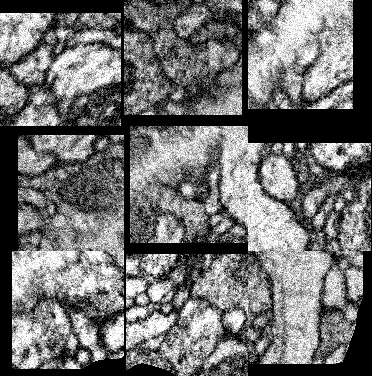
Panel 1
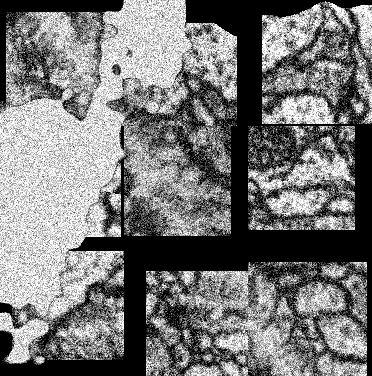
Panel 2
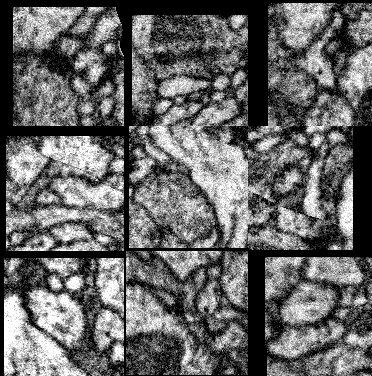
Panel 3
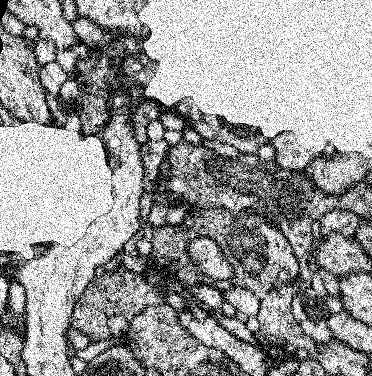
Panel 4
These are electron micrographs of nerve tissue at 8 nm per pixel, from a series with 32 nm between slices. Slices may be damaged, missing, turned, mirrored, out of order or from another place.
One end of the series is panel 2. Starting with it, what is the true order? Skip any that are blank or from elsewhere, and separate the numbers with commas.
2, 3, 4, 1

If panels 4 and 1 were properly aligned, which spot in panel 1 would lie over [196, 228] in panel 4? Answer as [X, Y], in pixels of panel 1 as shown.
[174, 208]

